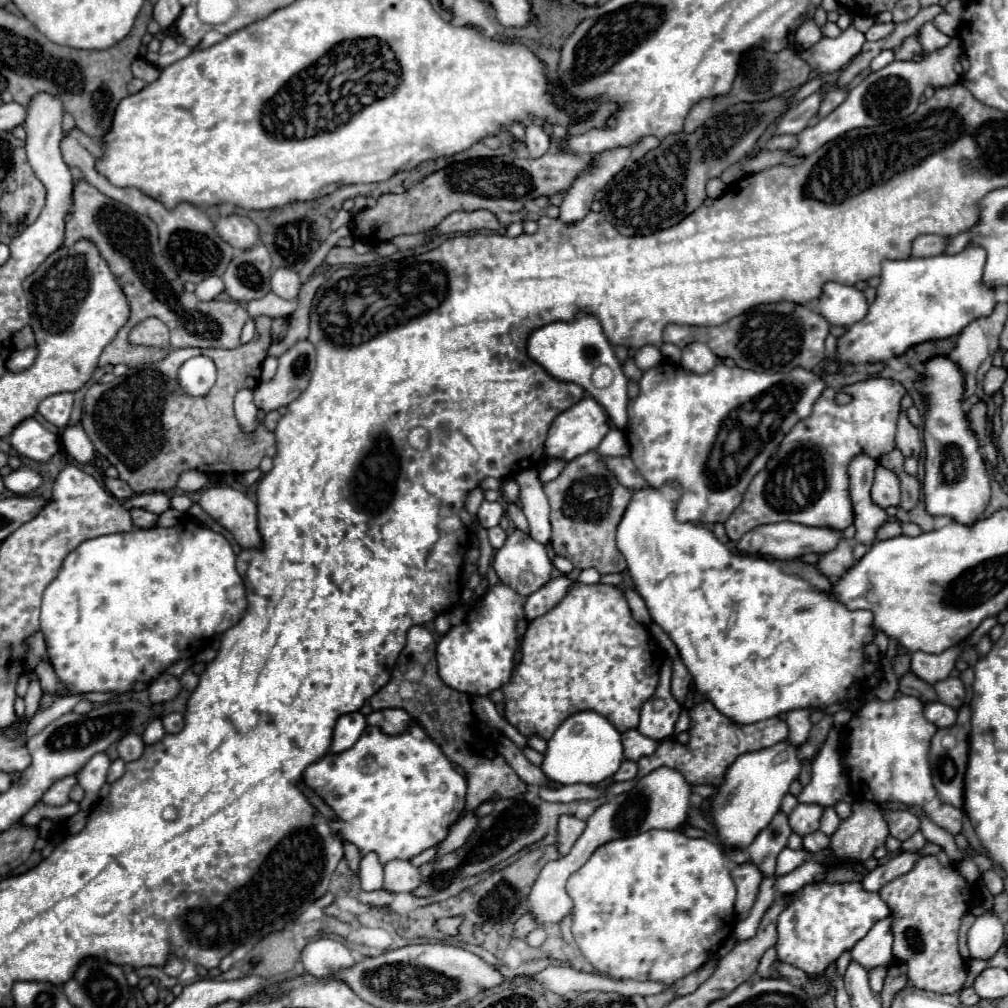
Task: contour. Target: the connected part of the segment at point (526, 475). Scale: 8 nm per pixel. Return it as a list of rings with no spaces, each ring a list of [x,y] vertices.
[[[524,469],[514,479],[520,485],[520,503],[530,525],[530,535],[546,545],[550,541],[550,505],[538,479],[538,471]]]

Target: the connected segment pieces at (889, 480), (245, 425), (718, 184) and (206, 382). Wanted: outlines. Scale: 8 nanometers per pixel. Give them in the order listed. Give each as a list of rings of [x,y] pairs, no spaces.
[[[878,465],[874,485],[872,485],[872,499],[882,509],[890,505],[898,507],[900,505],[900,477],[894,471]]]
[[[248,389],[238,391],[236,401],[234,401],[234,411],[236,411],[236,419],[242,427],[242,431],[246,435],[254,435],[254,431],[258,427],[258,407],[252,401],[252,391],[248,391]]]
[[[710,179],[710,183],[706,185],[706,193],[712,199],[718,199],[724,191],[726,191],[726,183],[722,179]]]
[[[192,357],[186,361],[180,371],[178,379],[182,383],[182,389],[190,395],[206,395],[216,381],[217,370],[214,361],[210,357]]]

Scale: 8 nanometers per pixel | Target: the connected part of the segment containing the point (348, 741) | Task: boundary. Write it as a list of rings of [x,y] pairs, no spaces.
[[[360,711],[340,715],[338,721],[336,721],[336,727],[334,727],[334,737],[332,737],[330,751],[340,753],[340,751],[350,749],[358,741],[358,737],[362,735],[364,727],[366,727],[366,719]]]

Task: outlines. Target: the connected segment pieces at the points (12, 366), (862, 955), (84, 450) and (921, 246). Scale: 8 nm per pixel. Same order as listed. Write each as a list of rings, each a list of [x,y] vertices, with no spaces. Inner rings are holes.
[[[24,349],[24,351],[16,351],[10,359],[8,359],[8,371],[12,373],[20,373],[26,371],[34,365],[36,361],[36,349]]]
[[[890,917],[878,921],[864,939],[856,943],[850,951],[852,961],[862,965],[866,971],[876,967],[890,967],[892,957],[892,935],[890,935]]]
[[[72,423],[64,429],[62,443],[64,443],[64,449],[68,451],[68,455],[74,457],[76,461],[80,461],[80,463],[90,463],[92,461],[94,445],[90,443],[90,439],[84,433],[80,423]]]
[[[920,235],[912,243],[912,257],[930,257],[930,255],[940,255],[944,253],[950,237],[942,235]]]

